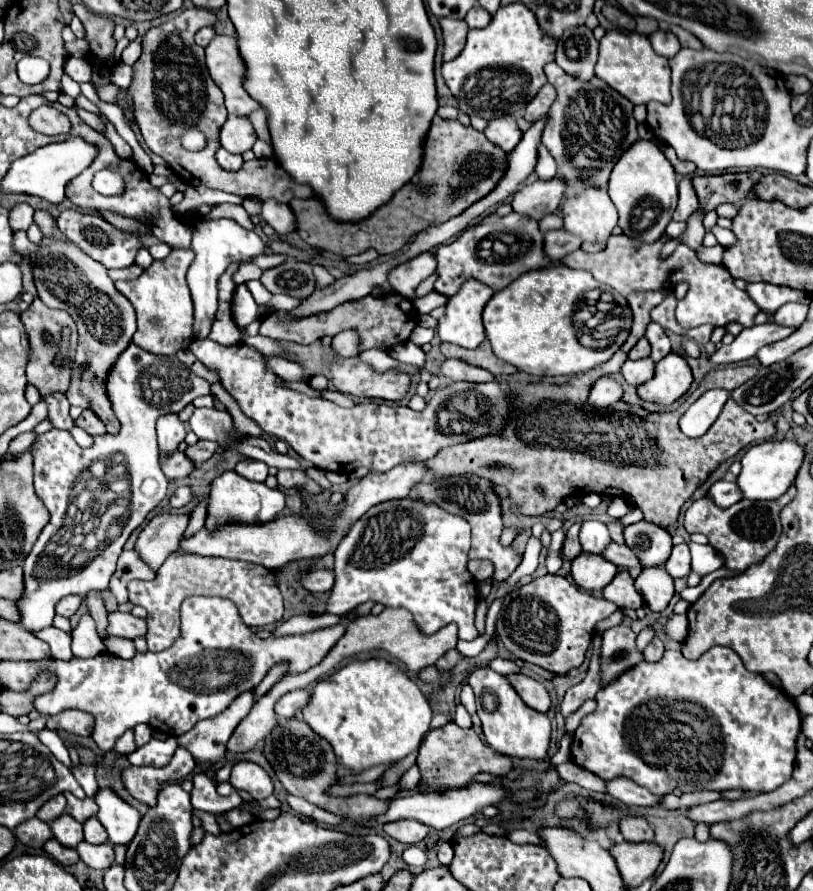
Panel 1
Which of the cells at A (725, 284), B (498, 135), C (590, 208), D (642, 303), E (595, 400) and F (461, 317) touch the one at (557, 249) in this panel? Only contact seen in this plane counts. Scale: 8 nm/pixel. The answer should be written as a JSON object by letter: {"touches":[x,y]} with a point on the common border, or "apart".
{"A":{"touches":[570,253]},"B":"apart","C":{"touches":[573,234]},"D":"apart","E":"apart","F":"apart"}

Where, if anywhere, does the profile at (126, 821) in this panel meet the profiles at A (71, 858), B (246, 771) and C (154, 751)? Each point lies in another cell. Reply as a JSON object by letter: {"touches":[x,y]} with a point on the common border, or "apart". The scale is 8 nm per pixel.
{"A":"apart","B":"apart","C":"apart"}

